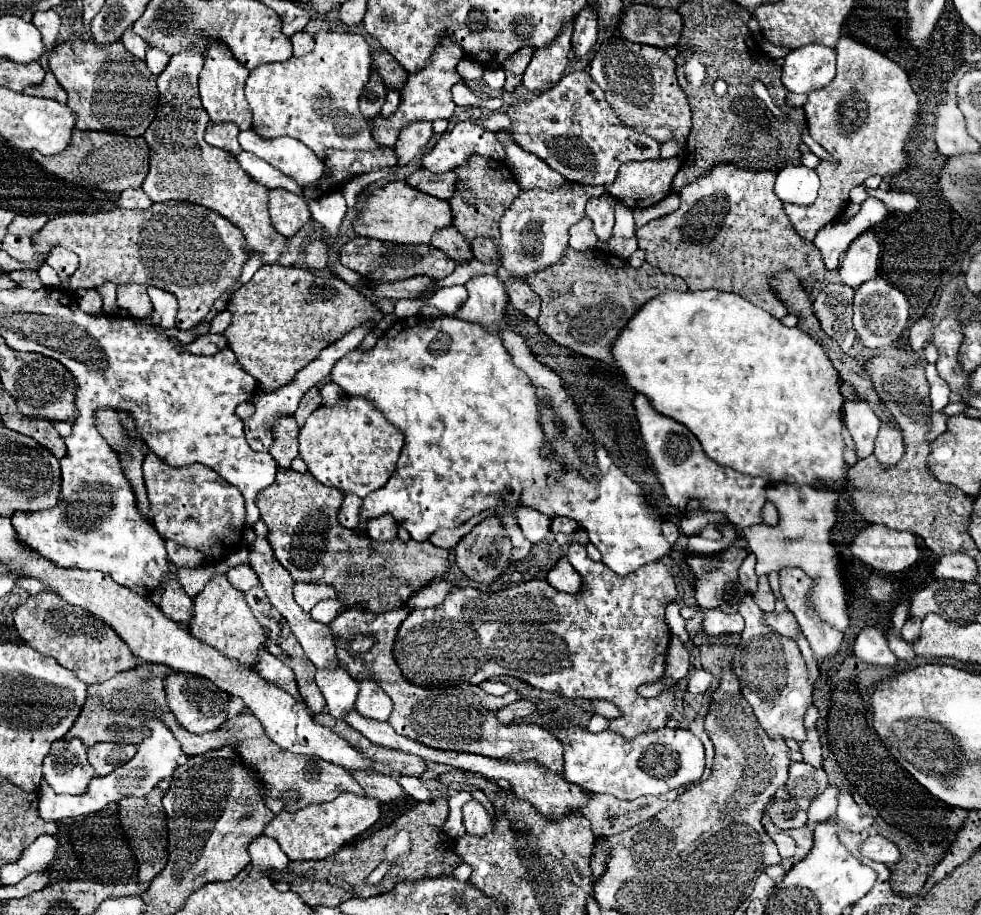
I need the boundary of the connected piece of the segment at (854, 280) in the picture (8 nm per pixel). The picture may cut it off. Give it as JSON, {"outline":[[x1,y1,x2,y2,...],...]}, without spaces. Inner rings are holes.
{"outline":[[867,228,863,230,847,248,841,268,839,268,839,276,843,278,843,284,857,288,861,286,865,280,877,278,877,262,879,262,879,238,877,234]]}

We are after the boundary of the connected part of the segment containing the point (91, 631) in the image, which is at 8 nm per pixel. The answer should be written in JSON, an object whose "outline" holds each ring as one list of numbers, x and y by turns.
{"outline":[[55,592,29,596,27,602,13,612,13,620,19,636,29,646,33,646,43,656,55,658,85,684,105,682,111,676,123,670,131,670,139,664,139,658,131,652,129,646,125,646,121,636,117,636,109,624,79,606,67,604]]}

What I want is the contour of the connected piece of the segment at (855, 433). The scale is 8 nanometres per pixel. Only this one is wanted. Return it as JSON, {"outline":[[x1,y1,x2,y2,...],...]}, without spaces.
{"outline":[[863,400,857,402,845,402,843,404,843,422,851,432,851,438,855,442,855,454,857,460,867,458,873,454,873,442,879,434,881,420,871,410,871,406]]}

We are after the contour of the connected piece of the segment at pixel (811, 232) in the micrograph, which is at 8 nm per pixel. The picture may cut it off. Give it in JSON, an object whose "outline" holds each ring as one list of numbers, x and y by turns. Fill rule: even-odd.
{"outline":[[843,36,835,50,837,76,825,88,813,90,803,106,809,134,831,154,829,160,819,160,815,168,820,180,817,200,811,206,783,202,793,230,805,242,813,242,825,224,843,216,851,188,869,176,889,178,907,166,903,148,911,140,919,118,919,98,909,84,909,76,893,60,849,36]]}

